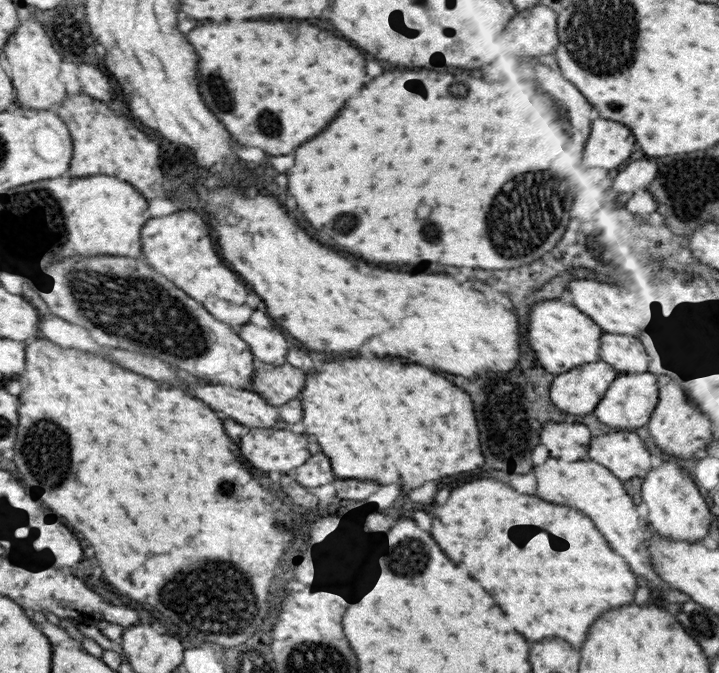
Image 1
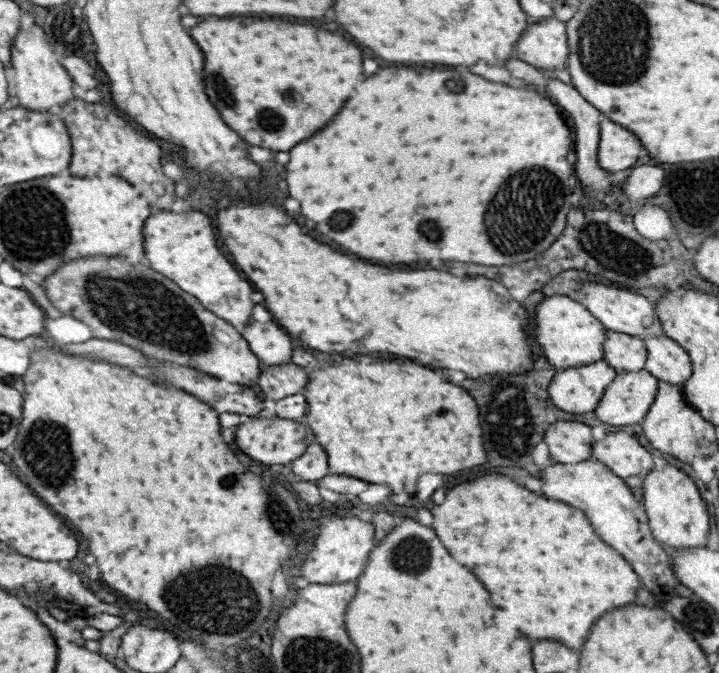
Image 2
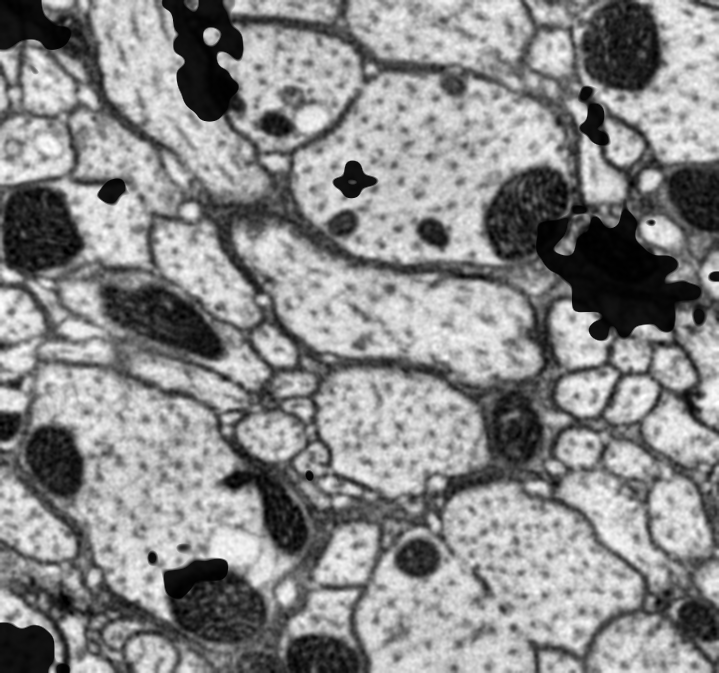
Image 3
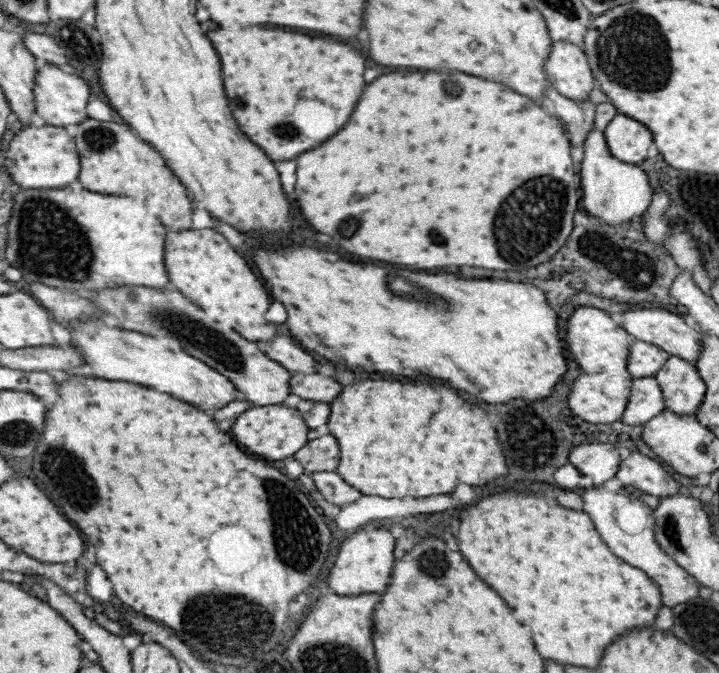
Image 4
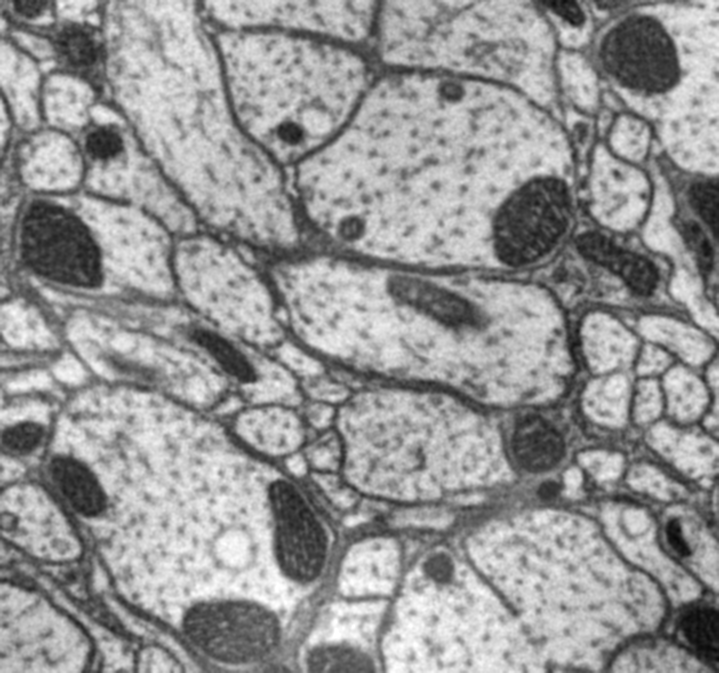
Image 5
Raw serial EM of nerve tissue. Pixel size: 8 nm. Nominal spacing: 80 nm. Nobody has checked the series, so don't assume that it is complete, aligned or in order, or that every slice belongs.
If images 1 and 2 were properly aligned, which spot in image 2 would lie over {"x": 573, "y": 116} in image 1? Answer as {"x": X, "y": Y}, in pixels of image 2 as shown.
{"x": 578, "y": 121}

